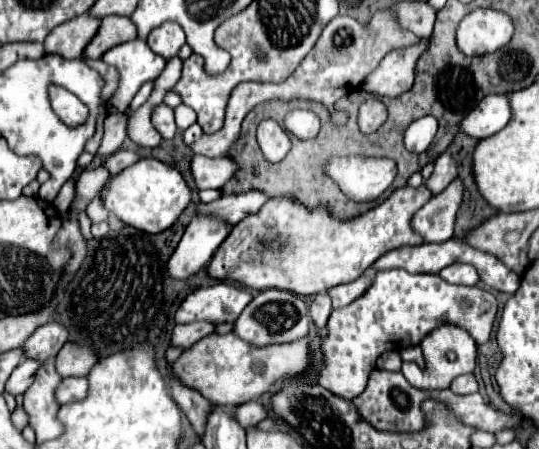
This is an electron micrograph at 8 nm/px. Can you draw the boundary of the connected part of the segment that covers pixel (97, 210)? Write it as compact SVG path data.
M106 185L102 187L99 194L87 206L86 211L92 223L100 223L106 221L109 217L109 213L104 207L101 199L101 192L105 189L105 187Z

